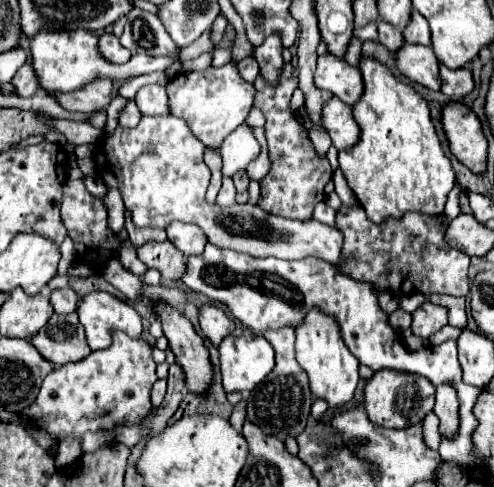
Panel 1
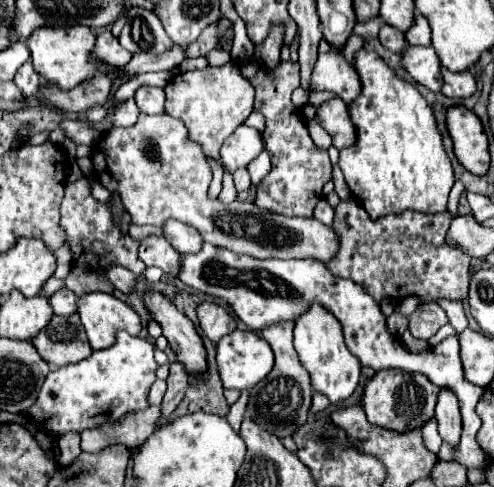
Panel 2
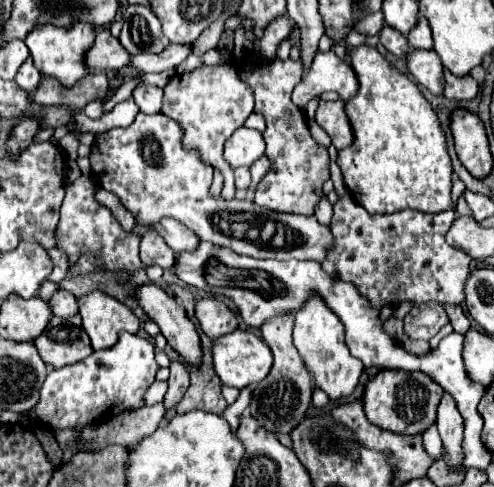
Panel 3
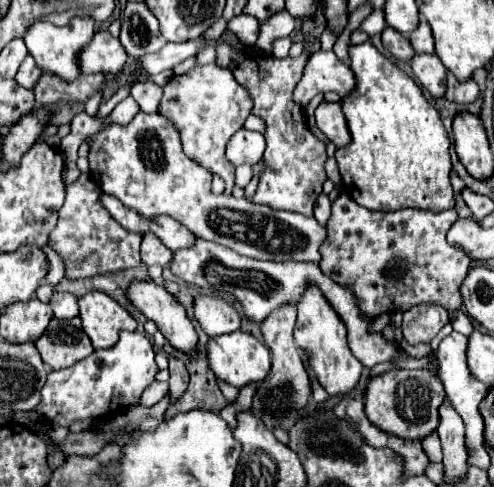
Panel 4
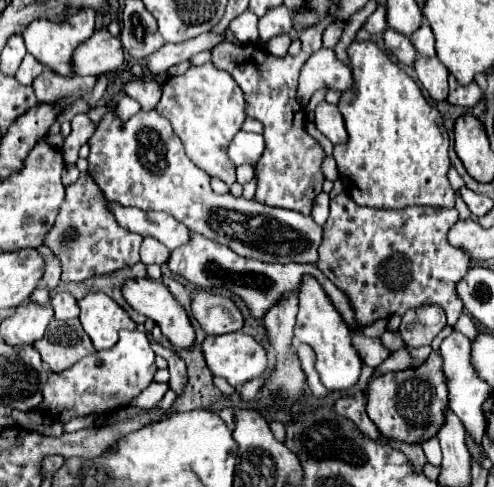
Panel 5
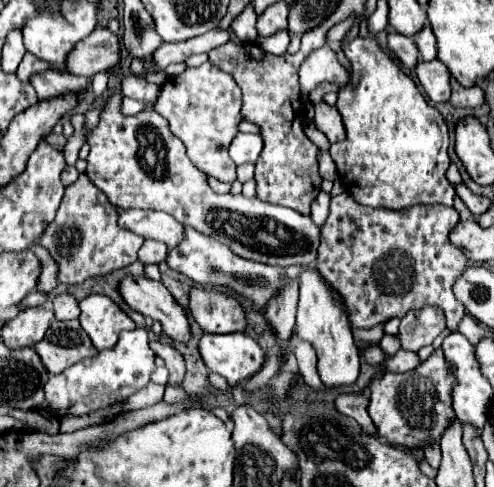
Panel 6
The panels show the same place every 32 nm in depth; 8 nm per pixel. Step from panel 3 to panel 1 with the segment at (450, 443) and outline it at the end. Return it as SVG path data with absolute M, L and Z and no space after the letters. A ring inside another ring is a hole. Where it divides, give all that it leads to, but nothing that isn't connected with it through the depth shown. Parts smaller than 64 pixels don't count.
M442 384L436 388L436 406L434 414L440 420L440 434L452 438L458 432L458 396L452 384Z

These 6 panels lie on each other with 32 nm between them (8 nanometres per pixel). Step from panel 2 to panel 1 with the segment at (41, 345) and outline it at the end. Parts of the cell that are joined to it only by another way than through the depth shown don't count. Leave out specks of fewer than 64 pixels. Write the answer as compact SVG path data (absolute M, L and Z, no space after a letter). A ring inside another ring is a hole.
M54 314L30 342L42 358L56 366L78 362L92 352L86 342L84 326L78 322L78 314Z

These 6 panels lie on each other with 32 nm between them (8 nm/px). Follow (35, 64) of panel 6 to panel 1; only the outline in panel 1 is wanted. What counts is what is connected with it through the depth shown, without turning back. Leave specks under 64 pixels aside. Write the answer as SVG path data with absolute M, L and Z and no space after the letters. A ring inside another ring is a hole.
M26 62L18 72L16 76L12 78L12 84L16 86L18 90L18 96L32 96L38 92L40 84L36 84L36 72L32 68L30 62Z

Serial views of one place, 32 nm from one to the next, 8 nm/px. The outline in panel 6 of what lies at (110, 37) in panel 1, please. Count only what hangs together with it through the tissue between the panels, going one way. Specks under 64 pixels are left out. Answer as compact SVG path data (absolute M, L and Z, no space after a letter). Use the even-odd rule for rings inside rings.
M96 28L68 54L68 74L92 78L100 70L110 70L120 60L120 42L108 28Z

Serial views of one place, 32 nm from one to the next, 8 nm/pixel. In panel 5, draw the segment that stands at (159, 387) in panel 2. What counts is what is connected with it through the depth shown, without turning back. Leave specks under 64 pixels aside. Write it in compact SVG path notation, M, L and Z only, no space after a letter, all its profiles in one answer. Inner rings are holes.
M152 382L148 388L144 388L144 392L140 392L140 396L136 396L136 400L132 400L132 406L144 408L144 410L152 408L152 406L156 406L162 400L166 390L168 390L168 384Z

